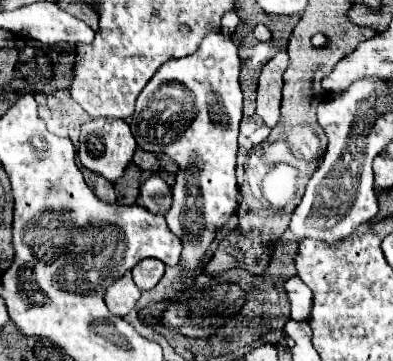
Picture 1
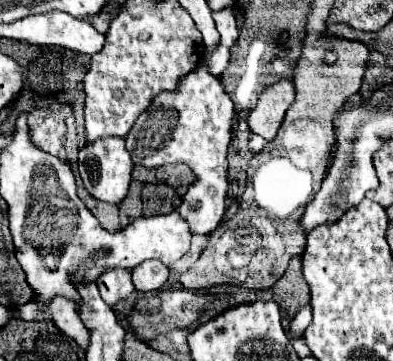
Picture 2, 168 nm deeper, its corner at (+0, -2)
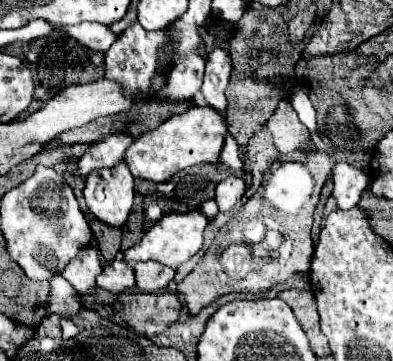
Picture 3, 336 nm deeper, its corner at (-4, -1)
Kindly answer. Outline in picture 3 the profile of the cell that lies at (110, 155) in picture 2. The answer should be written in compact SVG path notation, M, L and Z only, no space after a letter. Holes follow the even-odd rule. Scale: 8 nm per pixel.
M119 162L113 168L93 170L85 184L85 202L93 216L109 226L123 226L135 196L135 178L127 168L127 162Z

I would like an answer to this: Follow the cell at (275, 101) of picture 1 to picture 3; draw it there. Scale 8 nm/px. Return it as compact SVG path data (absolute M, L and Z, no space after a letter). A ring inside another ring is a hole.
M281 100L277 104L273 116L265 122L265 128L271 132L281 154L291 154L299 148L311 148L311 142L307 140L307 128L299 122L297 112L287 100Z

